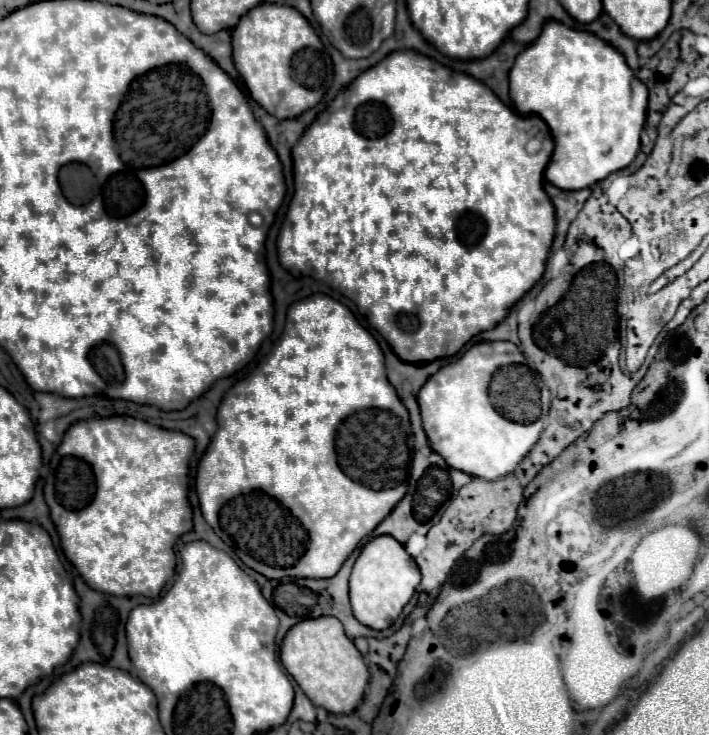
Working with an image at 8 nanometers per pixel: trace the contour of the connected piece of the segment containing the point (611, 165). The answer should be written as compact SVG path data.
M548 20L546 28L542 28L542 36L538 36L538 40L522 50L514 60L510 70L510 98L520 116L534 114L548 124L554 138L554 154L544 176L560 190L588 188L612 172L630 166L640 150L648 88L636 78L636 72L626 64L622 52L592 32L572 30L562 22Z

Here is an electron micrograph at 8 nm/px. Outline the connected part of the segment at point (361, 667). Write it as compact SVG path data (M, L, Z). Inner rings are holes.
M334 616L306 618L292 626L280 646L280 660L294 676L304 694L332 714L350 714L362 700L368 684L368 668L358 648L348 640L344 628Z

